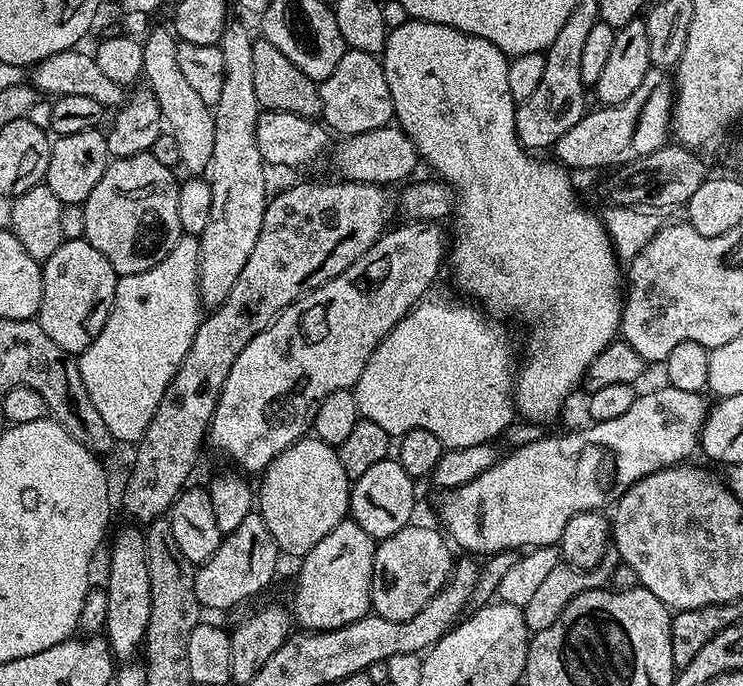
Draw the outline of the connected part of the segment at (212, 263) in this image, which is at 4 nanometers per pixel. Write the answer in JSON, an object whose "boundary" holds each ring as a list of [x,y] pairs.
{"boundary":[[[232,18],[225,26],[218,45],[224,59],[224,81],[222,95],[214,106],[214,154],[210,158],[206,173],[210,186],[210,219],[206,222],[206,230],[202,230],[198,238],[200,241],[200,269],[198,270],[200,302],[208,310],[217,308],[230,294],[234,282],[238,282],[238,274],[242,274],[242,266],[246,266],[250,253],[254,251],[254,242],[258,242],[258,233],[262,230],[264,207],[270,199],[270,192],[264,189],[266,165],[256,145],[256,123],[262,109],[258,102],[258,94],[254,94],[253,39],[253,33],[248,33],[247,26],[239,24],[236,18]]]}

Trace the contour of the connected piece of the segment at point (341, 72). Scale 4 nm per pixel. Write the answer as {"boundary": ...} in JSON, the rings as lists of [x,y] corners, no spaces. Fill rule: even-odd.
{"boundary":[[[353,48],[345,50],[342,54],[342,62],[338,62],[338,66],[334,66],[334,74],[327,76],[319,85],[319,90],[322,98],[322,120],[333,133],[344,132],[340,134],[345,137],[361,136],[364,132],[387,128],[393,123],[392,95],[390,86],[386,86],[383,63],[369,52]]]}

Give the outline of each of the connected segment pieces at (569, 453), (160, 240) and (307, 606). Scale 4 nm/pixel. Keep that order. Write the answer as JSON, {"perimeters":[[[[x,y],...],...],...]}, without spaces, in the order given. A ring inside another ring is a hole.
{"perimeters":[[[[671,386],[663,387],[664,388],[656,388],[653,390],[653,392],[641,391],[639,395],[637,395],[636,401],[634,401],[634,403],[630,405],[630,410],[626,410],[625,412],[623,412],[622,415],[619,416],[619,418],[610,418],[610,422],[592,422],[587,425],[589,428],[580,428],[577,430],[577,432],[566,433],[565,436],[544,436],[541,438],[541,440],[532,440],[529,442],[529,444],[520,444],[517,446],[516,449],[513,450],[512,453],[509,454],[509,456],[508,453],[501,455],[500,461],[498,461],[497,464],[495,464],[494,466],[490,466],[490,470],[482,470],[482,474],[478,474],[478,478],[474,478],[472,482],[466,482],[466,486],[458,486],[457,488],[445,491],[443,493],[444,501],[442,501],[440,504],[440,520],[442,523],[445,524],[446,527],[448,527],[449,533],[447,532],[447,535],[450,537],[451,543],[455,545],[457,549],[459,549],[458,547],[465,548],[465,550],[463,551],[468,554],[477,554],[476,552],[491,554],[493,552],[501,552],[502,550],[510,550],[511,548],[531,550],[533,548],[546,548],[549,546],[559,545],[560,539],[562,538],[562,530],[566,530],[566,522],[570,522],[570,518],[574,518],[574,514],[578,514],[579,512],[599,512],[601,510],[607,509],[607,504],[608,507],[615,505],[616,501],[624,495],[624,491],[627,490],[627,488],[633,488],[634,485],[643,478],[643,476],[649,476],[650,474],[654,474],[655,472],[661,472],[661,470],[664,468],[683,465],[685,461],[687,461],[684,459],[686,459],[692,451],[695,453],[700,447],[700,431],[702,430],[702,426],[704,425],[704,419],[708,416],[710,404],[709,401],[706,402],[703,400],[705,397],[699,392],[691,392],[690,390],[678,390],[677,388]]],[[[151,151],[113,159],[102,178],[98,178],[98,186],[90,190],[90,198],[84,200],[84,239],[106,257],[120,276],[142,274],[142,270],[158,266],[180,240],[180,185],[176,175],[173,169],[160,165]]],[[[346,518],[299,561],[296,597],[290,603],[295,623],[314,632],[332,631],[372,612],[372,575],[377,541],[358,522]]]]}

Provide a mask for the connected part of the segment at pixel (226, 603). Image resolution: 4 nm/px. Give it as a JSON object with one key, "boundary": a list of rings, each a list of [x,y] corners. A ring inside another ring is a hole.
{"boundary":[[[259,511],[246,514],[242,526],[227,533],[212,557],[195,569],[194,594],[198,594],[201,609],[232,608],[235,604],[258,595],[275,578],[276,559],[281,559],[281,556],[282,553],[274,542],[274,534],[270,534]]]}

